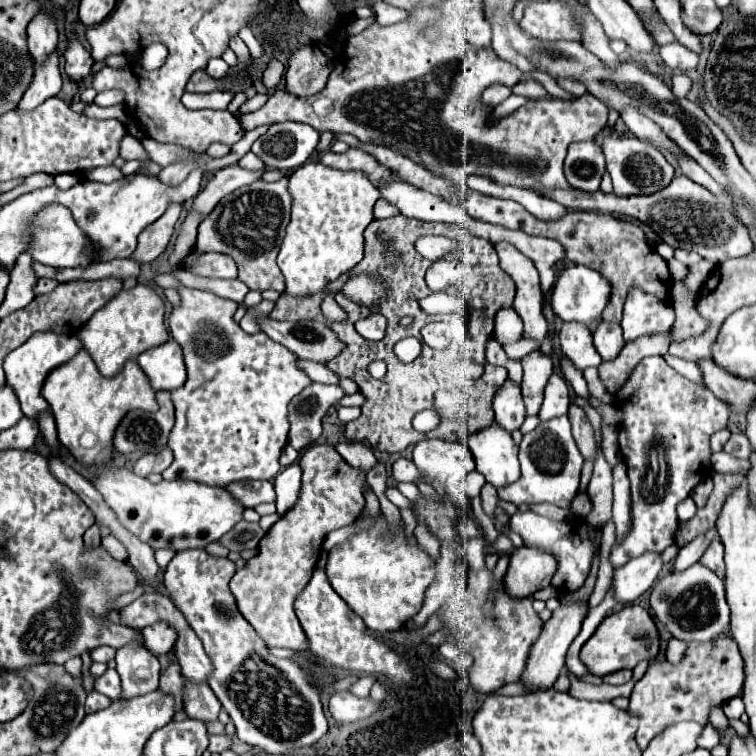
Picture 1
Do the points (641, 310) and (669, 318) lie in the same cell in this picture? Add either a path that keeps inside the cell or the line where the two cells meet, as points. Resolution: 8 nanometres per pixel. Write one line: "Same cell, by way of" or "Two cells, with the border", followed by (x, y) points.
Same cell, by way of (655, 308)

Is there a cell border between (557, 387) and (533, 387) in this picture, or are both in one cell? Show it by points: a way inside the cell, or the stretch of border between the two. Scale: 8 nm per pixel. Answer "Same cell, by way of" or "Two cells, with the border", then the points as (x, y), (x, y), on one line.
Two cells, with the border (538, 415), (539, 410), (541, 409), (541, 404), (544, 400), (545, 386), (547, 385), (549, 378), (554, 373)

